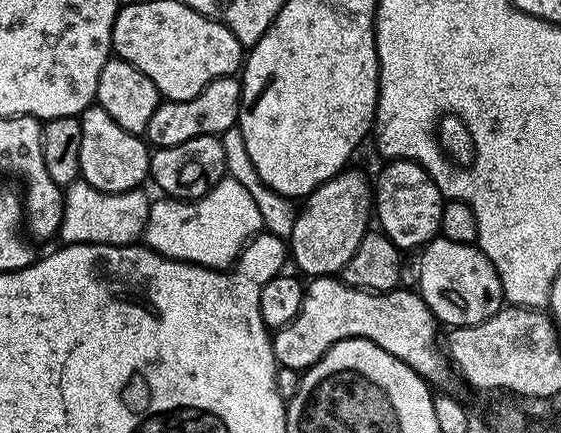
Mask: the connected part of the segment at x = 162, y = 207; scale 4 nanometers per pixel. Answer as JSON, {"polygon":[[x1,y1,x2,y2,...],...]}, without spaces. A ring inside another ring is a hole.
{"polygon":[[229,176,222,178,214,187,203,194,201,198,193,200,179,200,169,196,162,196,151,201,150,215,144,235,145,245,162,254,166,258,174,258,177,262,191,262,197,266,206,266,210,270,224,270,238,261,243,246,251,237,263,229,260,211,249,195,248,189]]}

